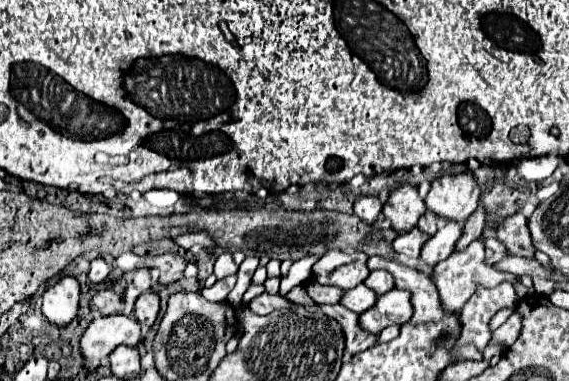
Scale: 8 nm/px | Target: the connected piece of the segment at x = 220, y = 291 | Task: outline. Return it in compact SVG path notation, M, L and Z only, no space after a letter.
M229 275L229 277L223 277L223 279L217 279L217 283L209 289L203 289L201 295L207 299L207 301L225 301L229 291L233 289L237 281L237 275Z

